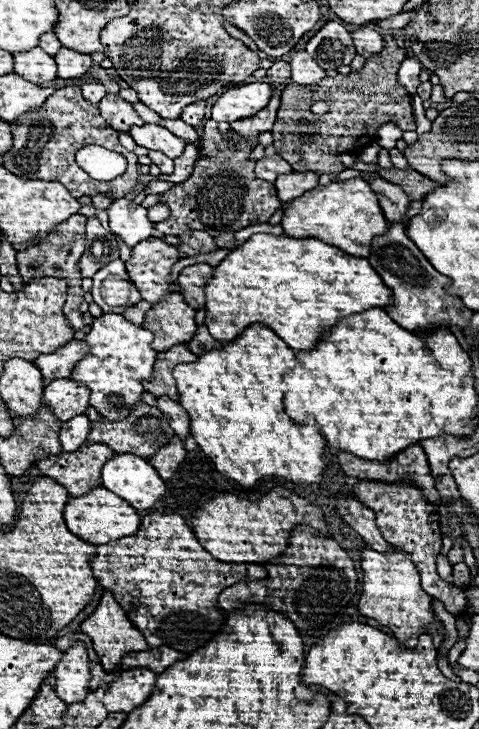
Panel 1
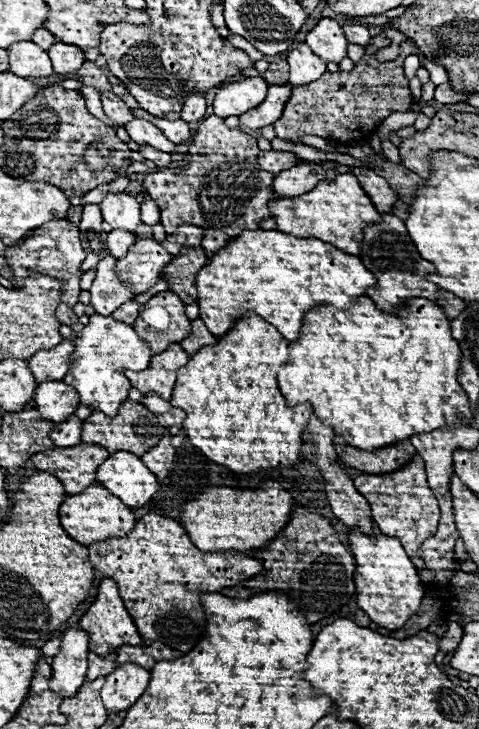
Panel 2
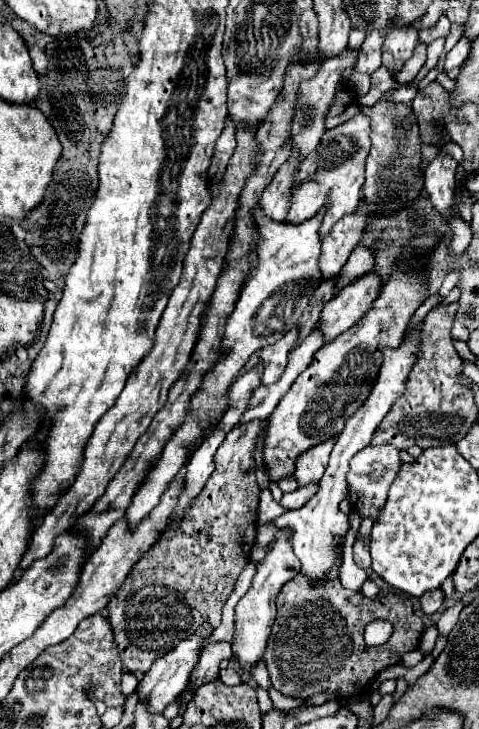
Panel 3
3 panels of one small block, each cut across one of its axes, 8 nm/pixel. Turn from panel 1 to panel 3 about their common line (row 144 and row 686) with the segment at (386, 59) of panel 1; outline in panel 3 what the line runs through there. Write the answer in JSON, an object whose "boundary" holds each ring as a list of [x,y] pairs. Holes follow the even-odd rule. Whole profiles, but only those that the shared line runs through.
{"boundary":[[[340,566],[332,570],[328,576],[328,582],[324,586],[312,586],[304,574],[296,574],[292,582],[284,584],[284,590],[280,590],[278,598],[278,616],[272,626],[272,634],[268,638],[268,646],[264,652],[264,660],[270,672],[270,682],[272,686],[282,692],[284,696],[294,696],[294,698],[308,698],[316,696],[320,692],[334,692],[336,696],[352,696],[362,692],[364,688],[370,686],[374,676],[382,672],[388,666],[394,666],[400,662],[400,656],[406,652],[412,652],[420,644],[420,636],[424,632],[422,618],[416,616],[414,606],[410,598],[398,590],[386,590],[380,588],[376,598],[366,598],[360,590],[346,590],[340,584]],[[374,620],[388,620],[394,626],[394,632],[390,640],[382,646],[368,646],[364,644],[364,628],[366,624]]]}

